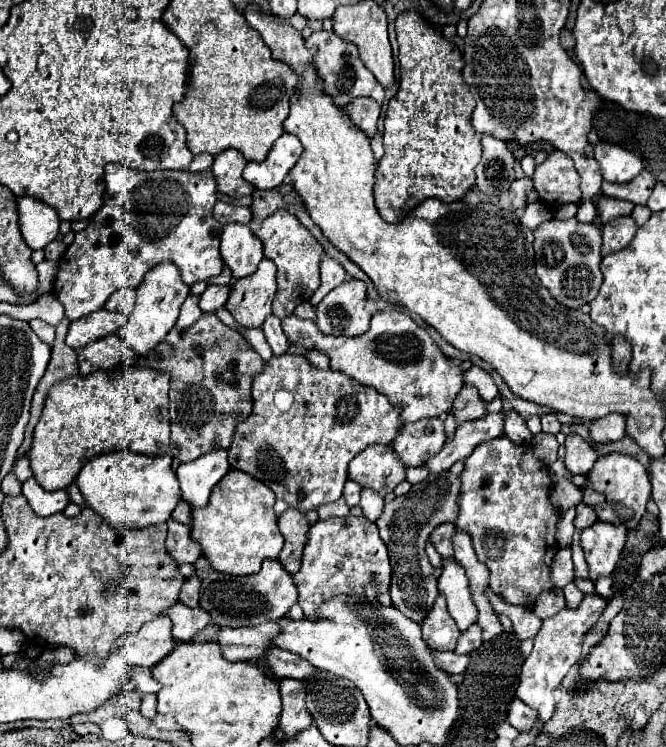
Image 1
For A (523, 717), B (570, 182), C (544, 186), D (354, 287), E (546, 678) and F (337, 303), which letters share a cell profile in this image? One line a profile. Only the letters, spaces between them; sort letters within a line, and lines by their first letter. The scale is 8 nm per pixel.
A
B C
D F
E

